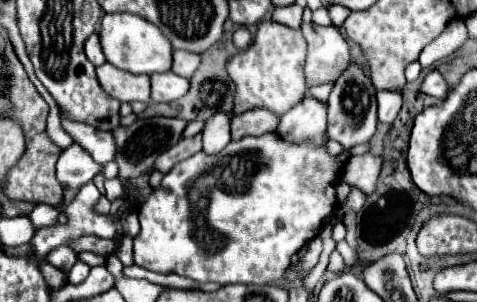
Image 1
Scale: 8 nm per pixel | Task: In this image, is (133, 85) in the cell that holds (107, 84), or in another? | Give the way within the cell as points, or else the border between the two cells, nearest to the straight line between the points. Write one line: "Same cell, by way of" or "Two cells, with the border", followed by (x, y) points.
Same cell, by way of (120, 78)

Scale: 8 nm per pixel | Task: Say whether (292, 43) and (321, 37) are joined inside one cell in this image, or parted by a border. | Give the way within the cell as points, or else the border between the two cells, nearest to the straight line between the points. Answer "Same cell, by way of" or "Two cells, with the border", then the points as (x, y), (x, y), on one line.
Two cells, with the border (300, 29), (303, 33), (304, 41), (307, 41), (308, 44), (306, 62), (304, 67), (304, 71), (306, 74), (307, 92)

